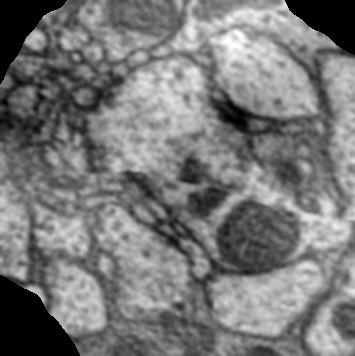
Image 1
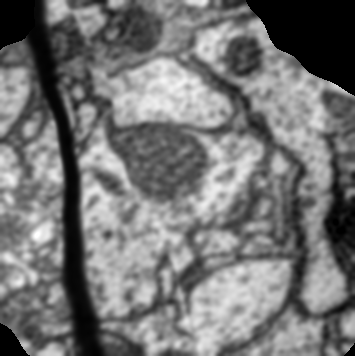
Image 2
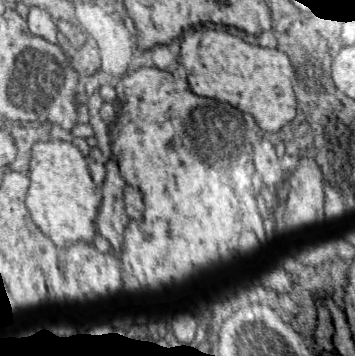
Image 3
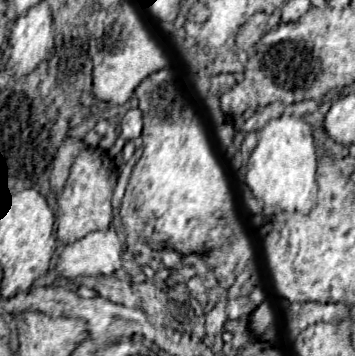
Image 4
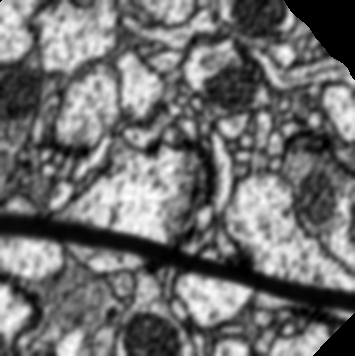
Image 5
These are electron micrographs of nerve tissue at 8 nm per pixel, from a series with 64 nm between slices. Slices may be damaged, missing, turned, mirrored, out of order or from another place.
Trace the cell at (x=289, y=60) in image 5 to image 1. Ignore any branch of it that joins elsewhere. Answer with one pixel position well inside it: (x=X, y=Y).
(x=33, y=38)

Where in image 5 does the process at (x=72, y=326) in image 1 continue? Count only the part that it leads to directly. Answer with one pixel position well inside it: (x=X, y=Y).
(x=70, y=35)

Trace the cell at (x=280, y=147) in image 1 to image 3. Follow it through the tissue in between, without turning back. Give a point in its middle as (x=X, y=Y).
(x=133, y=204)

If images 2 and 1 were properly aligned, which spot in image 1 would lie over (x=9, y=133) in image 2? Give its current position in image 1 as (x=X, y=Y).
(x=88, y=264)

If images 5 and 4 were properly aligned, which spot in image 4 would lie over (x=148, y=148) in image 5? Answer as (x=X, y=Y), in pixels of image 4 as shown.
(x=149, y=217)

